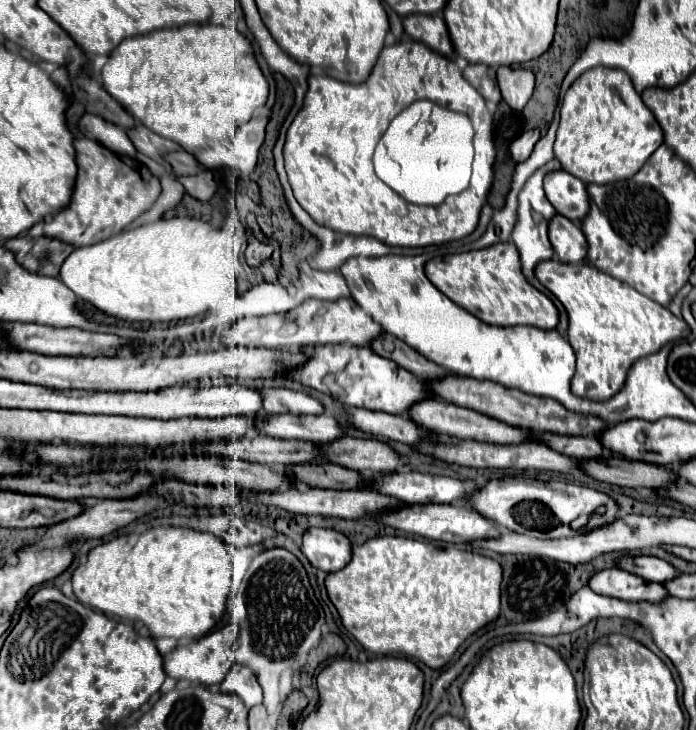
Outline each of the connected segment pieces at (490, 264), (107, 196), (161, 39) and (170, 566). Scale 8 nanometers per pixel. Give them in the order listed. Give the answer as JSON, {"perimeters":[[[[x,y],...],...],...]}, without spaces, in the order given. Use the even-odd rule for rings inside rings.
{"perimeters":[[[[512,242],[494,244],[484,250],[462,252],[442,258],[432,258],[426,264],[426,276],[430,282],[446,294],[454,304],[462,306],[476,318],[494,326],[536,326],[542,330],[554,330],[558,324],[558,308],[540,290],[536,290],[522,274],[518,248]]],[[[84,136],[74,142],[74,148],[78,162],[78,178],[72,202],[62,212],[44,220],[44,234],[54,236],[58,240],[66,240],[78,248],[106,240],[118,234],[130,222],[134,222],[160,196],[160,180],[152,176],[150,170],[142,164],[138,174],[136,162],[108,152],[104,146]]],[[[186,24],[126,38],[102,68],[102,86],[146,128],[180,144],[186,152],[198,152],[224,142],[228,144],[236,130],[252,118],[254,110],[268,100],[268,80],[258,66],[250,40],[232,26],[214,24]],[[246,54],[248,72],[242,68]]],[[[158,526],[144,533],[131,533],[104,542],[88,552],[88,560],[72,574],[76,598],[106,614],[134,618],[144,622],[154,638],[172,636],[176,640],[194,640],[208,634],[224,614],[224,598],[230,592],[230,556],[224,542],[210,532],[198,532],[182,526]]]]}

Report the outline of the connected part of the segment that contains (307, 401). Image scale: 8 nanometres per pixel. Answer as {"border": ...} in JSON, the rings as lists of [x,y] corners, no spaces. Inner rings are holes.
{"border":[[[266,388],[262,390],[262,396],[266,396],[264,412],[266,414],[294,414],[294,416],[304,416],[304,414],[322,414],[324,404],[310,394],[288,390],[288,388]]]}

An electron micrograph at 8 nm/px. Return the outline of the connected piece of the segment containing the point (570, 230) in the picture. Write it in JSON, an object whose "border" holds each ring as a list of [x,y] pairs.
{"border":[[[560,214],[550,222],[550,242],[560,262],[576,264],[586,258],[588,244],[582,228]]]}

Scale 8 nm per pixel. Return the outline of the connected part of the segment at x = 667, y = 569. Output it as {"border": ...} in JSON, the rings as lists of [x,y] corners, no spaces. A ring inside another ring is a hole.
{"border":[[[622,556],[618,560],[618,566],[636,576],[642,576],[644,580],[660,582],[660,584],[680,576],[680,570],[676,570],[670,562],[654,558],[654,556]]]}

